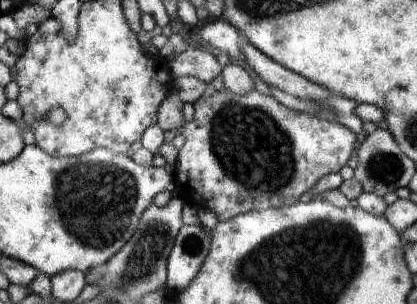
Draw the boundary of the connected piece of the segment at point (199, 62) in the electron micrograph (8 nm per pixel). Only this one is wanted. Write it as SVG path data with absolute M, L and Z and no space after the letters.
M199 46L197 47L178 53L173 58L168 59L173 78L181 76L196 77L205 85L220 76L222 64L218 62L216 57L201 50Z

